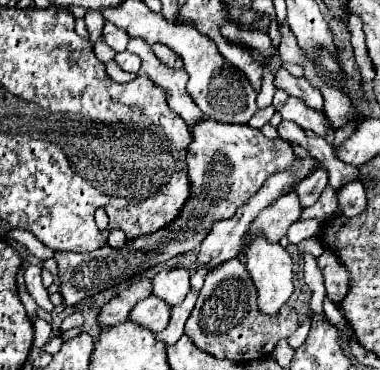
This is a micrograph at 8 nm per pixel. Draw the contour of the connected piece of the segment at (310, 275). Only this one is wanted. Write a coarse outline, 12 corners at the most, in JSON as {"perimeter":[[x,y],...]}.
{"perimeter":[[304,253],[304,281],[312,311],[322,311],[324,277],[316,259]]}

